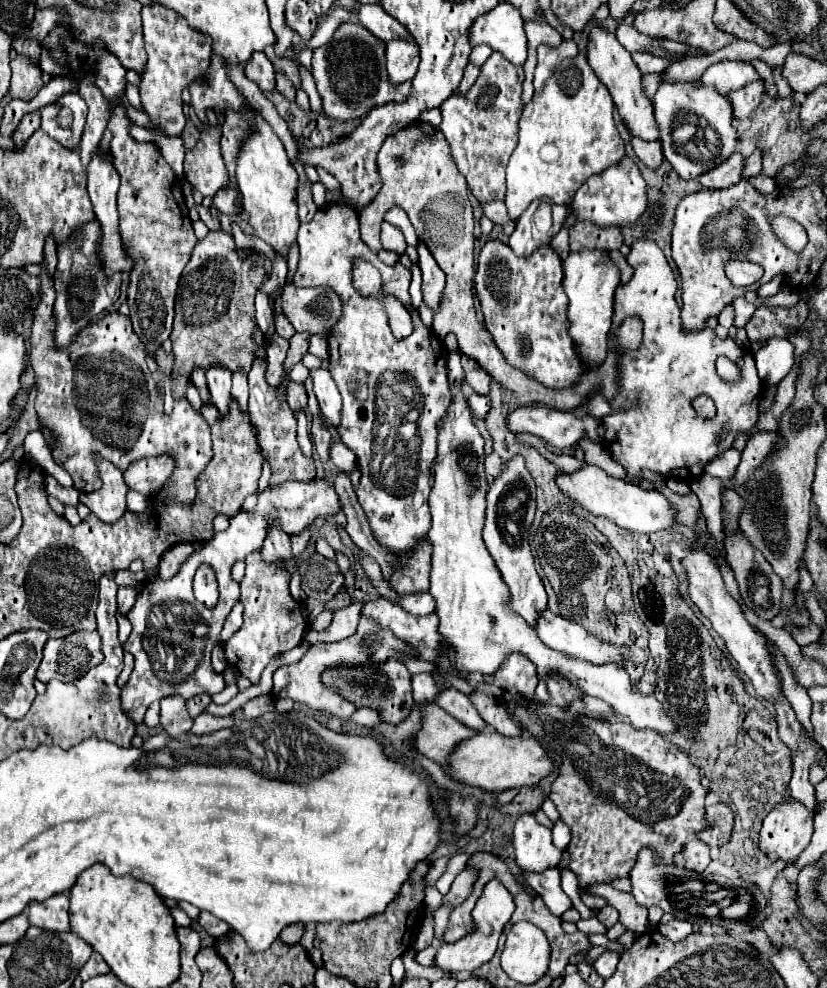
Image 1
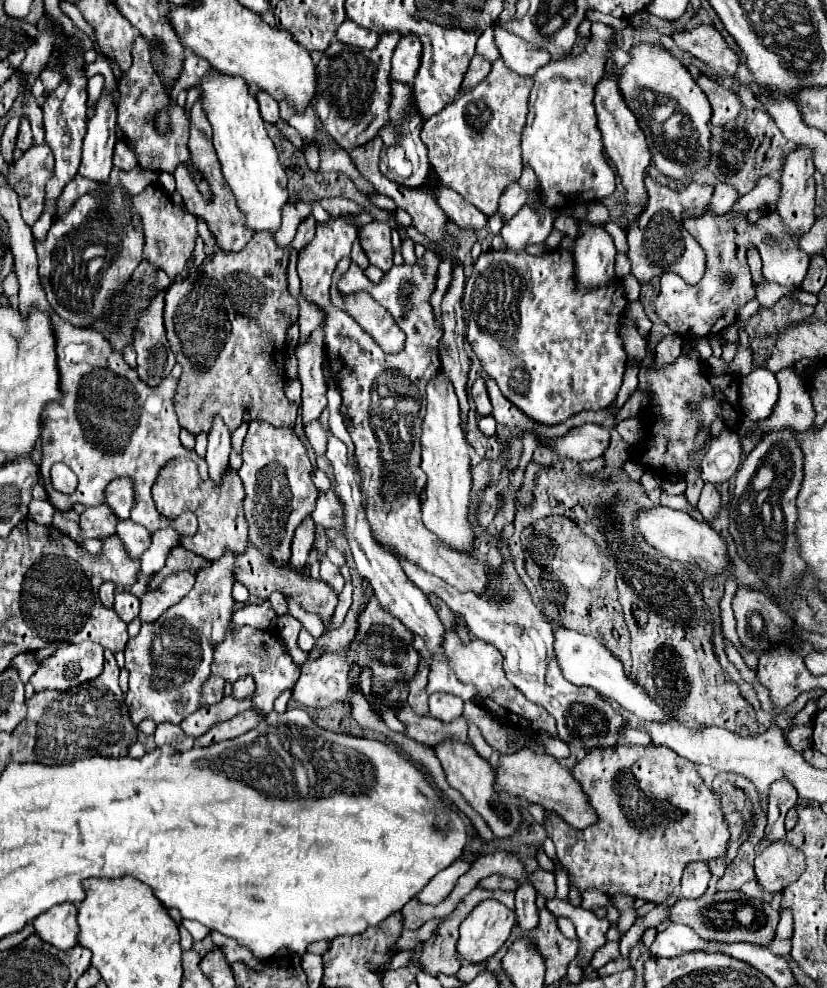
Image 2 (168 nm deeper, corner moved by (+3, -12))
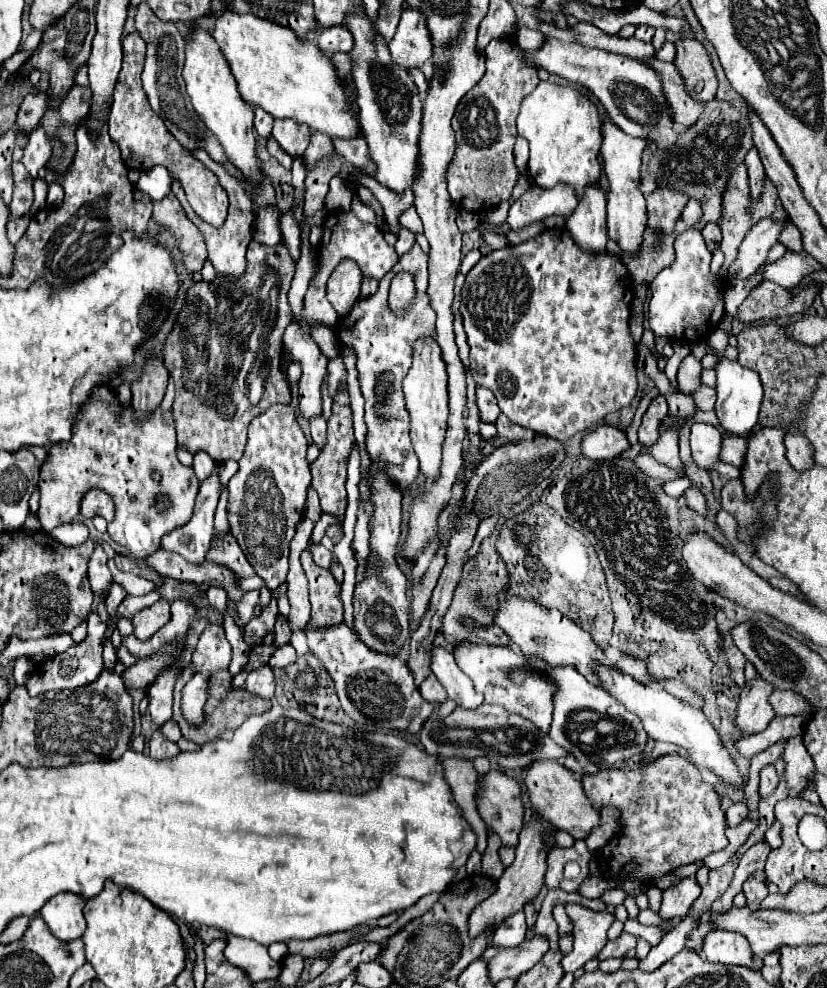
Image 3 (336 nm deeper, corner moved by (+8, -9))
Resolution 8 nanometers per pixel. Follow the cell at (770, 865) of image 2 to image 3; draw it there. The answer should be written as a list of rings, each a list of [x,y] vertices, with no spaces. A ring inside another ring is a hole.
[[[763,871],[753,873],[745,883],[743,883],[743,893],[747,895],[747,907],[759,909],[759,903],[769,895],[769,881]]]

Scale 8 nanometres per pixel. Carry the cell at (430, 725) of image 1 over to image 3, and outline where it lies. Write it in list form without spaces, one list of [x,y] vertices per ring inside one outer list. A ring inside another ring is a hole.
[[[491,769],[479,781],[481,791],[475,797],[475,803],[481,819],[491,831],[499,835],[503,845],[515,847],[523,829],[523,803],[519,783],[499,769]]]

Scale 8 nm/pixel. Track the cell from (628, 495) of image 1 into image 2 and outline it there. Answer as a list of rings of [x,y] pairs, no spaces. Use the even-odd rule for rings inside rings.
[[[656,506],[652,510],[640,512],[636,518],[636,526],[642,532],[642,536],[646,538],[646,542],[650,546],[654,546],[656,550],[660,550],[664,556],[668,556],[670,560],[694,564],[702,572],[712,574],[712,576],[722,574],[730,566],[730,558],[728,558],[724,538],[718,532],[714,532],[708,522],[694,520],[686,512],[672,510],[666,506]]]

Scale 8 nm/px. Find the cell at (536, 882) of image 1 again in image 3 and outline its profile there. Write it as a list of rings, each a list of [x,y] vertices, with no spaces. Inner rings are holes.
[[[565,905],[569,919],[573,921],[573,951],[563,957],[565,971],[577,971],[589,959],[595,959],[607,943],[607,929],[615,921],[609,911],[591,911],[581,905]]]

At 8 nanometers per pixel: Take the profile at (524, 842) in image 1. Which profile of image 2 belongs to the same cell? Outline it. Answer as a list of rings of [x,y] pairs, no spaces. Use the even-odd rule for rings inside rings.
[[[520,884],[516,892],[516,916],[518,926],[524,932],[530,932],[538,926],[538,908],[536,908],[536,890],[530,884]]]

